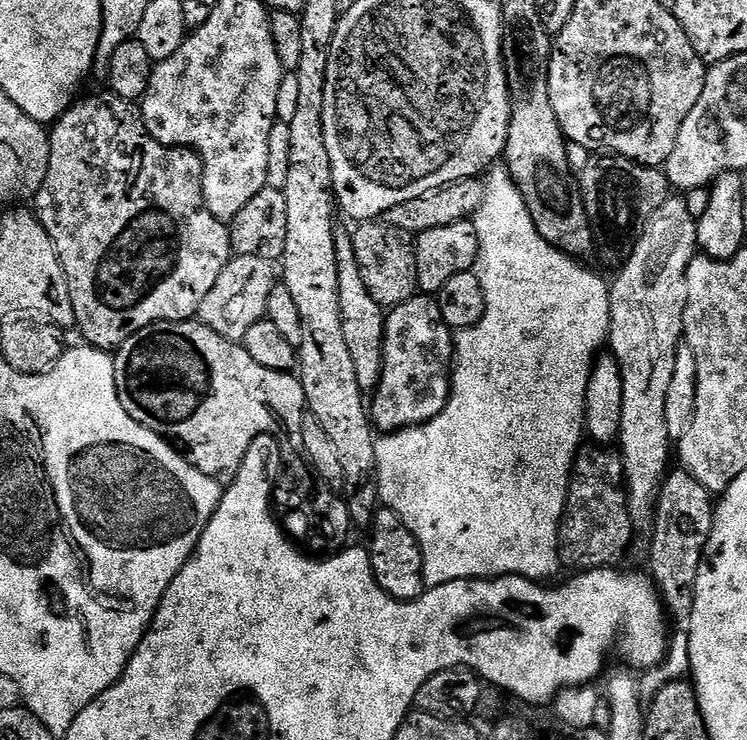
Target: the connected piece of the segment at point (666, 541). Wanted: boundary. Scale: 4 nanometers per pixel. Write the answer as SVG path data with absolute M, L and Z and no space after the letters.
M672 470L665 475L664 483L660 485L660 495L656 501L656 523L650 529L652 535L652 568L650 575L660 589L665 609L681 618L687 618L692 614L694 606L694 594L698 582L698 570L704 557L704 551L708 545L708 539L712 533L712 518L714 515L714 496L688 472Z

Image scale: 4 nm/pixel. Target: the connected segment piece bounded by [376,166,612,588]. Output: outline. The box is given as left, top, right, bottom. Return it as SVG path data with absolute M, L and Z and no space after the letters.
M493 166L487 169L486 177L483 181L484 197L480 203L480 209L474 213L474 223L478 230L478 238L480 239L480 256L476 260L475 271L482 282L482 290L486 298L486 310L484 317L473 326L473 328L462 328L455 333L454 336L454 367L452 370L452 394L448 397L448 405L442 410L442 414L438 414L432 420L427 420L425 424L418 424L414 428L403 428L400 432L389 432L381 435L376 441L376 491L378 500L383 507L392 508L398 514L398 518L402 518L402 522L406 522L406 526L414 534L414 538L420 543L420 549L424 555L424 582L428 588L437 588L446 582L454 582L455 580L487 580L497 576L524 576L527 580L537 582L548 582L552 575L559 568L562 568L560 558L560 523L564 521L564 511L566 510L566 502L568 501L568 488L572 484L572 474L576 467L576 457L582 447L582 441L585 439L586 429L584 427L584 399L586 398L586 390L588 389L588 380L592 377L592 366L597 359L600 347L605 347L608 338L608 328L612 325L612 297L610 295L609 285L604 284L604 280L600 276L595 276L588 268L583 268L583 263L577 262L568 253L560 251L558 248L553 248L551 244L547 244L542 238L542 234L538 232L532 221L530 210L526 206L526 202L522 198L522 194L518 190L518 186L512 181L512 176L509 174L507 167Z

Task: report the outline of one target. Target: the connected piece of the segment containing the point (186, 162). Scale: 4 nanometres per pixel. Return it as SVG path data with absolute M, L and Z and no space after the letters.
M106 94L92 96L89 100L81 99L51 125L48 141L50 142L50 162L46 170L46 178L35 194L34 214L40 225L50 234L56 247L58 258L62 262L62 270L66 274L66 282L70 290L70 298L76 315L75 327L85 336L87 343L93 348L115 350L126 342L138 330L151 324L160 324L164 320L190 320L199 313L202 302L210 290L214 290L214 282L218 282L218 274L226 270L226 266L234 255L232 250L232 234L225 221L214 218L204 201L204 163L193 148L170 148L158 142L149 134L144 125L144 115L135 103Z

